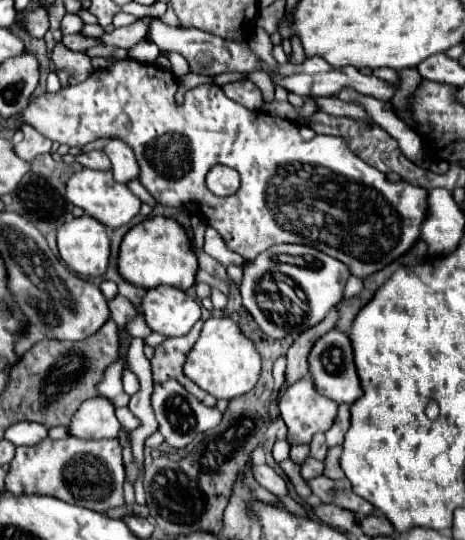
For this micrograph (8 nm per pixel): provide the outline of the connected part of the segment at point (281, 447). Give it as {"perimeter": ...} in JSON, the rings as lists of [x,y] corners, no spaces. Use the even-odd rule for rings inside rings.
{"perimeter":[[[277,441],[275,442],[272,449],[272,456],[276,462],[283,462],[289,458],[289,451],[291,445],[286,441]]]}

